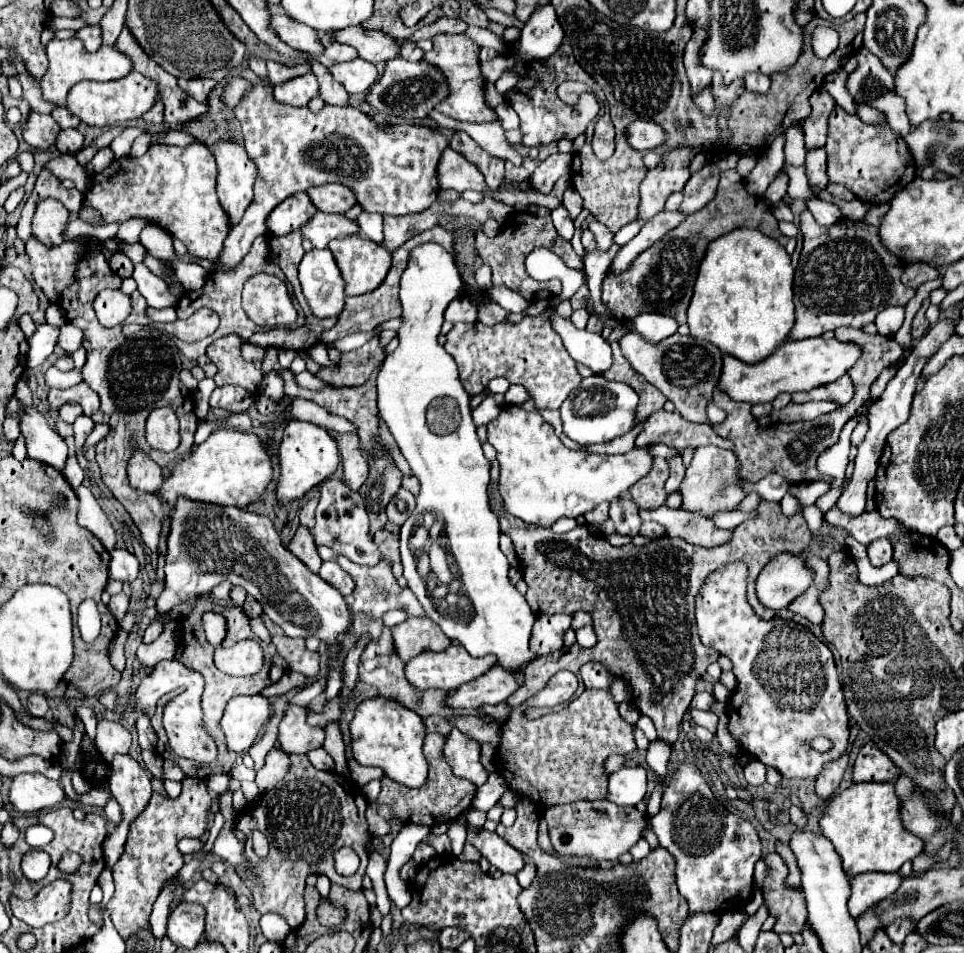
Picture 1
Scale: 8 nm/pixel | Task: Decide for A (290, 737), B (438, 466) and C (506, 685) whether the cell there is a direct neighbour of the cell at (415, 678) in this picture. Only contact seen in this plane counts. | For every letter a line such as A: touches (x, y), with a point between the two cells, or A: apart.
A: apart
B: touches (478, 656)
C: touches (474, 678)

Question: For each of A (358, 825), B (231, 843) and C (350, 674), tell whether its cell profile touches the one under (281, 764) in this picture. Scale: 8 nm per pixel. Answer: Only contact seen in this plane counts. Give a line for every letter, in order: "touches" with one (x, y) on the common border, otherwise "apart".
A: touches (283, 777)
B: apart
C: apart

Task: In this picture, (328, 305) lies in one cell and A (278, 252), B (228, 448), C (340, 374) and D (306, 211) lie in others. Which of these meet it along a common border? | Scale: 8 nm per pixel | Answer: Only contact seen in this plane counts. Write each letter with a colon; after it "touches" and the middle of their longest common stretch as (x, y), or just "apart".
A: touches (297, 275)
B: apart
C: apart
D: apart

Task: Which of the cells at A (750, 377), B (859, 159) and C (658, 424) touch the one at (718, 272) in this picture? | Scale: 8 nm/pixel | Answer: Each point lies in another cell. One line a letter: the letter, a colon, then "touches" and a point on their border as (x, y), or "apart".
A: touches (754, 362)
B: apart
C: apart

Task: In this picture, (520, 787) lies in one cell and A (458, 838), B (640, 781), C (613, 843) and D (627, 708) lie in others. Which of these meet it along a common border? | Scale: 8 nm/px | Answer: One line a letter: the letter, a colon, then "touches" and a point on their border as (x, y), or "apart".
A: apart
B: touches (606, 786)
C: touches (572, 801)
D: touches (622, 717)

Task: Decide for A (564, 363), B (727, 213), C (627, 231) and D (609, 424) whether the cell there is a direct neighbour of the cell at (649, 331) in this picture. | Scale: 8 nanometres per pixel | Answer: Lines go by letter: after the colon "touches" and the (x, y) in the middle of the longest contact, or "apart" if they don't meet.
A: apart
B: touches (655, 313)
C: apart
D: apart

